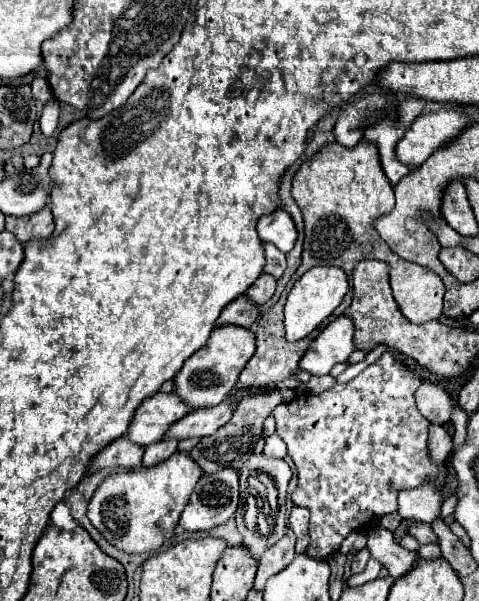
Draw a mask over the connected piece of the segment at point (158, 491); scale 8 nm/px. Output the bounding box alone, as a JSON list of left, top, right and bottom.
[88,451,202,553]

